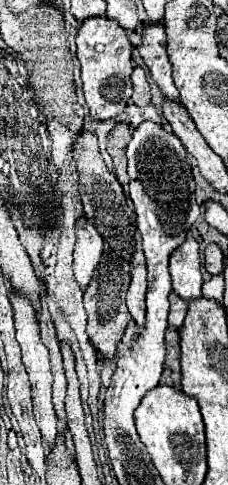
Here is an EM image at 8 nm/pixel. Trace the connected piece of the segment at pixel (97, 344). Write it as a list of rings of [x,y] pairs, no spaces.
[[[86,312],[88,314],[88,340],[90,344],[98,350],[102,358],[114,358],[116,348],[124,336],[124,330],[114,330],[114,328],[102,328],[102,320],[96,320],[96,312]]]

